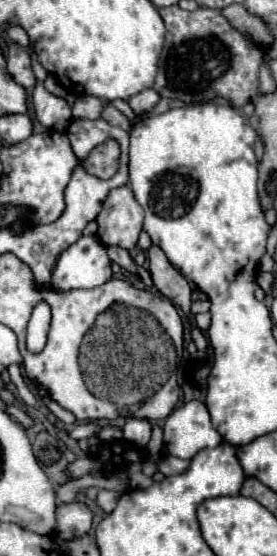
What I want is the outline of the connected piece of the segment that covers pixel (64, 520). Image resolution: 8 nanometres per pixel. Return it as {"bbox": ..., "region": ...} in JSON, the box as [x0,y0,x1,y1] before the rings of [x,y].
{"bbox":[55,502,93,540],"region":[[[71,502],[65,506],[57,506],[55,516],[57,516],[55,532],[57,536],[63,536],[65,540],[87,534],[93,522],[93,512],[83,502]]]}

